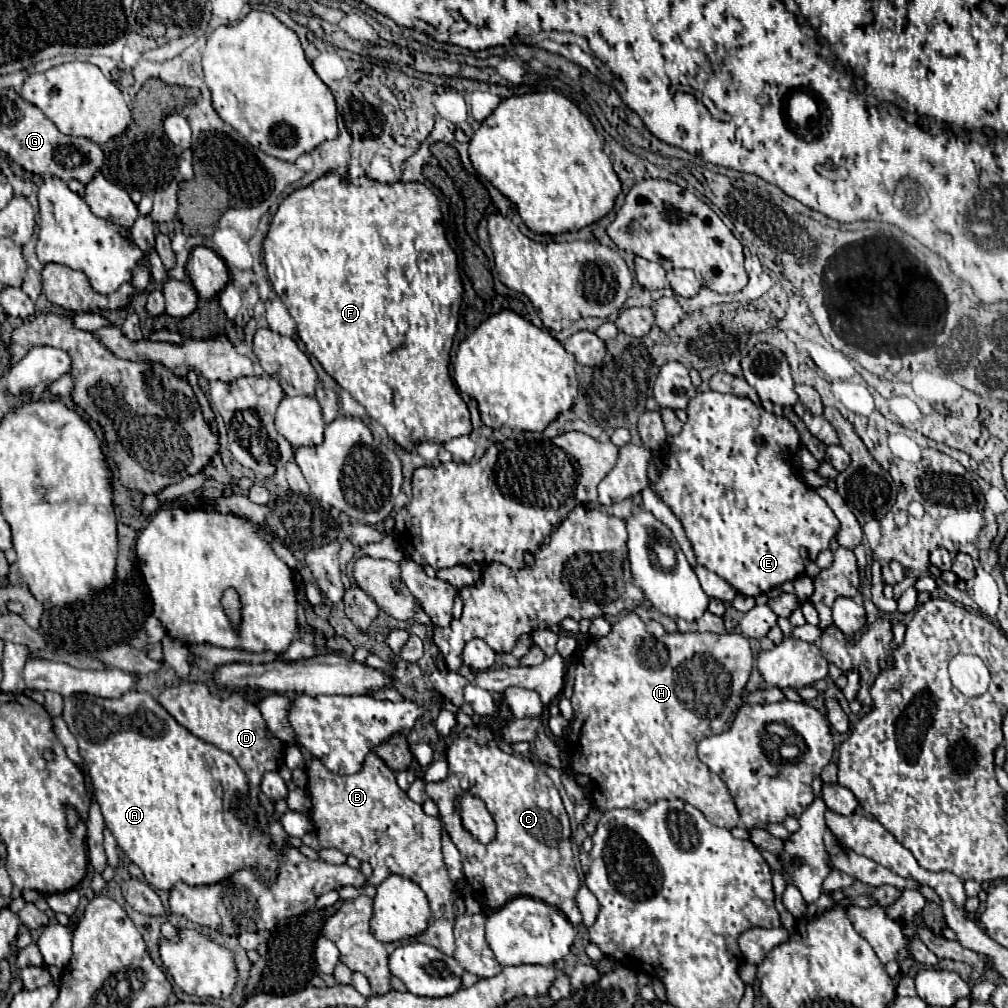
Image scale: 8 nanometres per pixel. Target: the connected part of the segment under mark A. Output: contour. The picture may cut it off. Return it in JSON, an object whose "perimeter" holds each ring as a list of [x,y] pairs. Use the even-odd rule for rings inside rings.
{"perimeter":[[[130,690],[120,698],[70,696],[64,698],[62,718],[78,740],[106,828],[114,834],[122,852],[144,872],[152,888],[170,890],[178,880],[190,886],[216,884],[240,868],[258,868],[262,878],[276,874],[282,860],[278,850],[286,842],[280,822],[270,822],[258,798],[250,794],[238,762],[180,726],[150,692]]]}

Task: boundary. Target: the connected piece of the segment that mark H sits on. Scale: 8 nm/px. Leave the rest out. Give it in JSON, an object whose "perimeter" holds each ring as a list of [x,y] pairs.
{"perimeter":[[[628,612],[624,614],[622,620],[618,620],[616,624],[612,624],[610,634],[594,640],[586,652],[582,654],[582,660],[576,668],[576,682],[574,682],[574,694],[570,698],[572,708],[574,708],[574,718],[570,720],[570,730],[568,730],[568,742],[572,744],[574,756],[570,758],[574,774],[576,774],[576,782],[582,786],[586,798],[602,812],[612,810],[612,808],[634,808],[634,810],[646,810],[648,806],[652,806],[658,800],[686,800],[688,804],[696,806],[712,824],[722,826],[722,828],[734,828],[740,824],[740,816],[738,816],[738,808],[726,788],[726,784],[720,780],[718,774],[712,774],[710,768],[706,764],[702,764],[698,760],[696,754],[696,746],[702,738],[706,738],[708,734],[718,734],[730,728],[738,708],[742,706],[742,692],[744,686],[750,678],[752,672],[752,650],[748,640],[742,634],[698,634],[698,632],[688,632],[688,634],[664,634],[662,638],[654,638],[648,630],[646,624],[638,618],[638,614]]]}

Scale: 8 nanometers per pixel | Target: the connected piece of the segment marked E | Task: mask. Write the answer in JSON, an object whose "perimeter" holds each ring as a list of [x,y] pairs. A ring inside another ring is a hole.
{"perimeter":[[[698,392],[690,404],[688,404],[688,422],[684,424],[682,432],[678,436],[674,436],[670,440],[670,444],[666,446],[666,452],[662,456],[662,470],[660,470],[660,478],[656,484],[652,484],[652,490],[670,506],[670,510],[682,520],[684,530],[688,540],[692,542],[694,554],[698,564],[702,564],[704,568],[716,572],[718,576],[722,576],[730,586],[734,586],[740,594],[744,596],[758,596],[768,592],[770,588],[776,588],[780,584],[784,584],[786,580],[796,580],[798,576],[804,574],[804,558],[816,560],[816,556],[828,548],[828,542],[836,536],[838,532],[838,520],[834,516],[834,512],[830,510],[830,506],[798,476],[796,468],[790,462],[792,452],[800,446],[800,436],[796,432],[796,428],[792,426],[790,420],[786,420],[784,416],[774,416],[770,412],[766,412],[762,406],[754,404],[748,398],[740,398],[734,394],[722,394],[722,392]]]}

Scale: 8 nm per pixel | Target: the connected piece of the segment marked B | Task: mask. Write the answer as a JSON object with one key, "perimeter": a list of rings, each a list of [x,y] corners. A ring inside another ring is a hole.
{"perimeter":[[[370,752],[364,766],[354,776],[332,774],[320,760],[308,766],[308,792],[312,800],[310,820],[322,848],[338,848],[346,856],[354,856],[372,866],[368,882],[382,882],[390,874],[398,874],[418,882],[430,902],[430,924],[420,936],[406,942],[426,942],[448,956],[454,952],[452,926],[464,914],[464,898],[448,878],[442,856],[444,824],[440,816],[428,816],[420,804],[412,802],[396,784],[396,774]]]}

